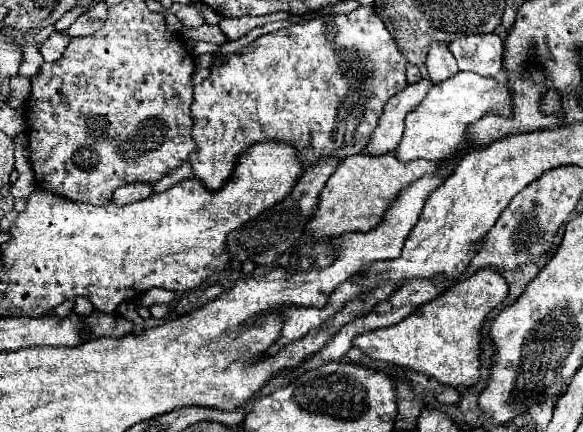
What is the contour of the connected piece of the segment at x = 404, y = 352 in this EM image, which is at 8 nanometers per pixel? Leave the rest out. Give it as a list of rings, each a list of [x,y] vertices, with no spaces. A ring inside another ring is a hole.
[[[480,268],[470,278],[464,278],[460,282],[456,282],[454,286],[450,286],[434,302],[428,302],[428,304],[420,306],[410,318],[406,318],[406,320],[402,320],[402,322],[398,322],[390,328],[380,328],[380,330],[360,334],[358,338],[354,338],[352,344],[374,360],[384,360],[384,362],[390,362],[390,364],[396,364],[396,366],[402,366],[402,368],[410,368],[414,372],[422,372],[422,374],[432,376],[438,382],[454,386],[454,388],[470,388],[480,378],[480,372],[478,372],[480,354],[482,354],[480,330],[484,326],[486,316],[498,304],[502,304],[506,296],[508,296],[508,284],[500,276],[500,272],[496,272],[494,268]]]

